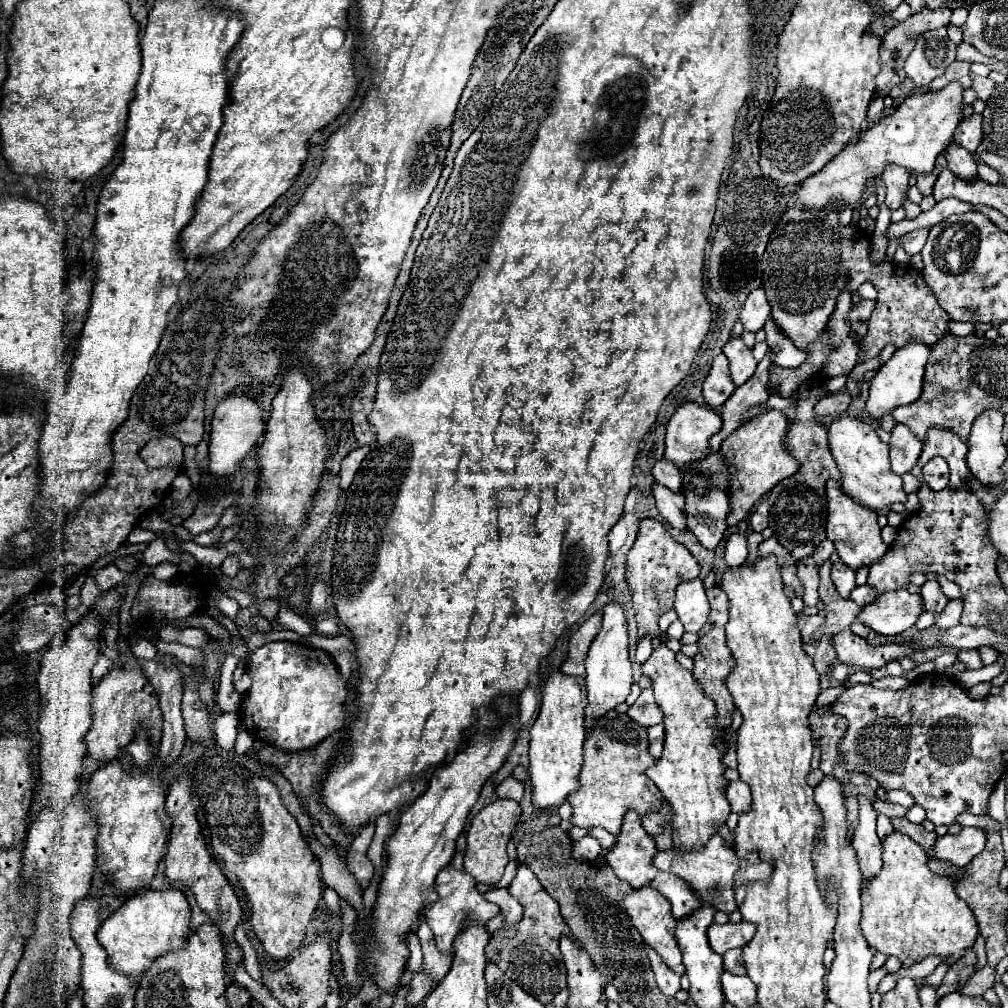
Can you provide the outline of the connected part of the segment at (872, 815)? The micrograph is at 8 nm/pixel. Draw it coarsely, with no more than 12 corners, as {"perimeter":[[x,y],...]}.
{"perimeter":[[864,797],[860,823],[852,837],[862,881],[882,867],[876,811]]}

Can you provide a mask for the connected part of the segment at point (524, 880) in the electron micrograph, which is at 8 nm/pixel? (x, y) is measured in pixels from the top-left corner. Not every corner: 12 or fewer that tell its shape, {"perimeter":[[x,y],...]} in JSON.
{"perimeter":[[526,867],[508,885],[524,907],[486,957],[540,1003],[566,987],[560,905]]}

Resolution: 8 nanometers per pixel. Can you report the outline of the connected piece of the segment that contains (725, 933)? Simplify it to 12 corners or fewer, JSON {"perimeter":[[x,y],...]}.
{"perimeter":[[748,921],[712,923],[708,941],[724,955],[744,947],[756,933]]}

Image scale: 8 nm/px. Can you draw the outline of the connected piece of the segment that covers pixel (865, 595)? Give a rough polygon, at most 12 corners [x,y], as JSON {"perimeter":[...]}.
{"perimeter":[[868,585],[856,587],[852,597],[860,607],[876,599],[876,591]]}

